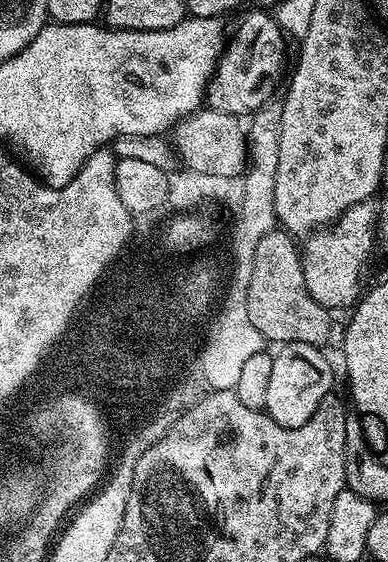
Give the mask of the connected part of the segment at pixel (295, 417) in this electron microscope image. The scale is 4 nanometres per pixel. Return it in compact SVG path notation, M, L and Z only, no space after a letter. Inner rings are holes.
M288 342L277 347L272 360L272 377L268 383L268 400L265 413L284 428L300 428L312 420L312 412L320 408L320 400L327 398L335 389L334 370L330 362L322 358L318 366L312 359L320 353L312 344Z

